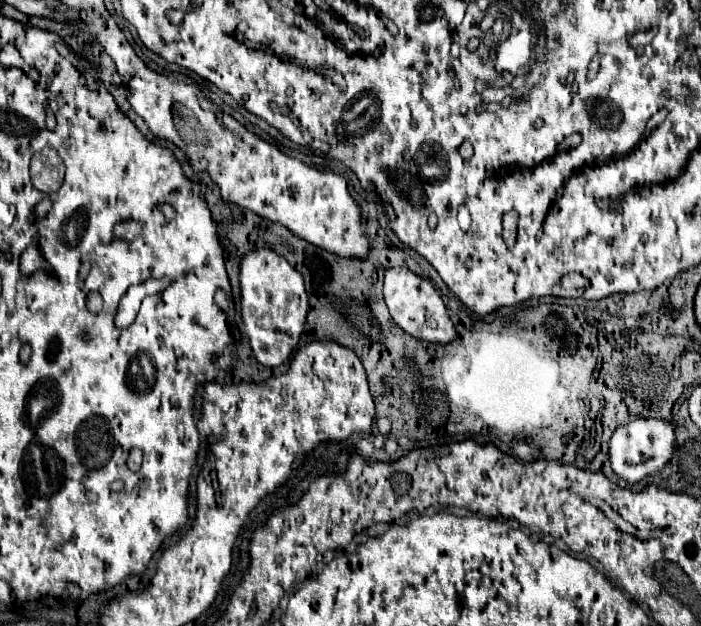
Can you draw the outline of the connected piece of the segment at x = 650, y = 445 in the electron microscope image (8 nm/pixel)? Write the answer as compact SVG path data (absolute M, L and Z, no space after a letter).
M636 418L630 424L618 428L610 440L610 464L612 470L624 478L626 482L640 482L646 476L660 472L666 464L668 458L672 456L674 450L674 430L670 422L662 422L662 420L644 420L644 418Z

